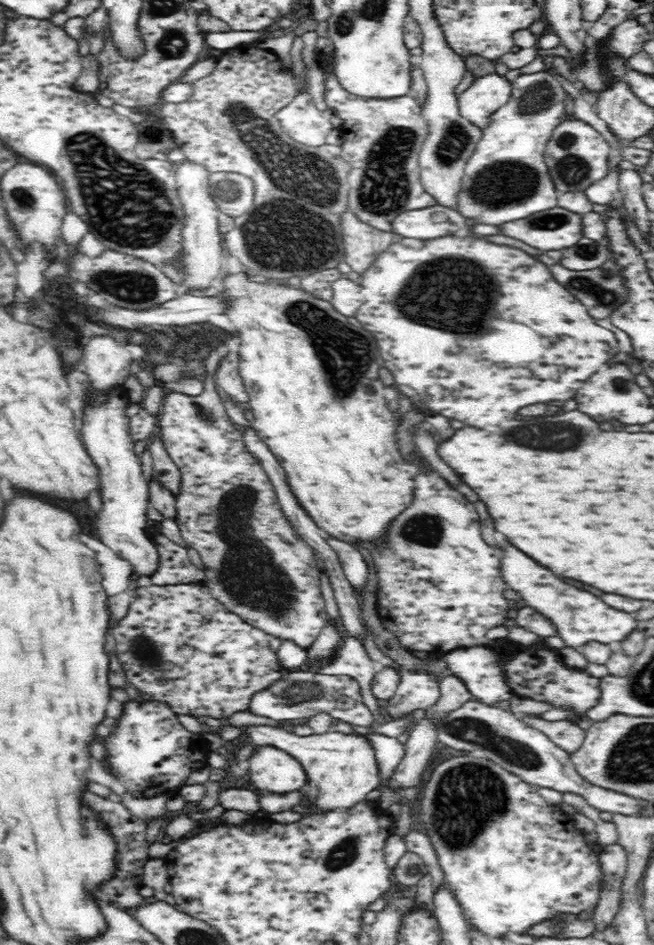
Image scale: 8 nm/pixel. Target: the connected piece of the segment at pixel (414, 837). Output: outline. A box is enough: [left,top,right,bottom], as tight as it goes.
[405,829,444,891]

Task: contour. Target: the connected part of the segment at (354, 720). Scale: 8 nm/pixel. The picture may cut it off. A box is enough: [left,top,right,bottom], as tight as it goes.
[247,668,375,726]

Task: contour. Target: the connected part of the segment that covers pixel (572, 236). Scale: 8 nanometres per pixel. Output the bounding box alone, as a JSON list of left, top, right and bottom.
[504,207,582,250]

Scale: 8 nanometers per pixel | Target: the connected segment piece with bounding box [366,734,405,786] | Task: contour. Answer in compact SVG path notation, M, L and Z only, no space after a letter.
M378 734L366 735L372 742L375 758L380 766L380 786L385 786L385 781L405 756L405 744L397 738Z

